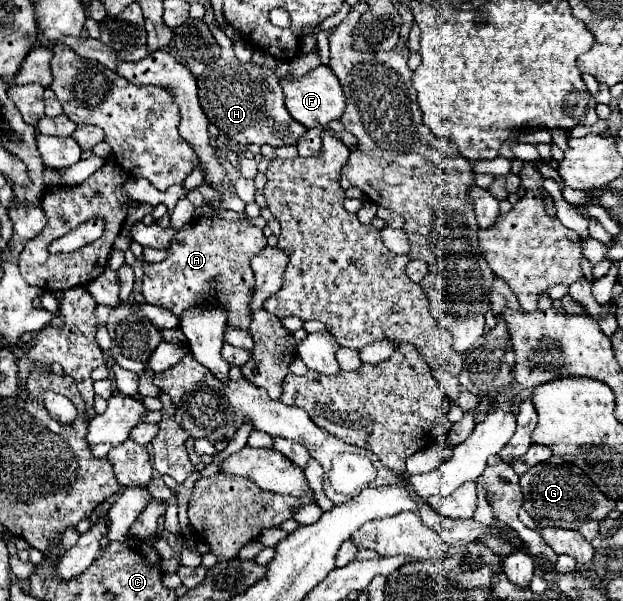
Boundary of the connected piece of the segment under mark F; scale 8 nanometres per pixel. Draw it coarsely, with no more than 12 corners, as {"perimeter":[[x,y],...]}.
{"perimeter":[[328,66],[280,80],[288,112],[306,128],[346,108]]}

